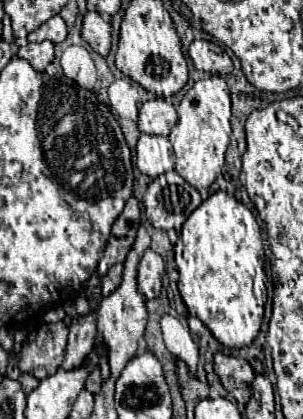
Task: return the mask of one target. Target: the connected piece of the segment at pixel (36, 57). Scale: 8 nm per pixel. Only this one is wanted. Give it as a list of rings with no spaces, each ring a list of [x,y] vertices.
[[[41,41],[41,43],[27,43],[25,47],[19,49],[19,57],[27,59],[33,69],[43,71],[51,61],[53,61],[53,43],[51,41]]]

